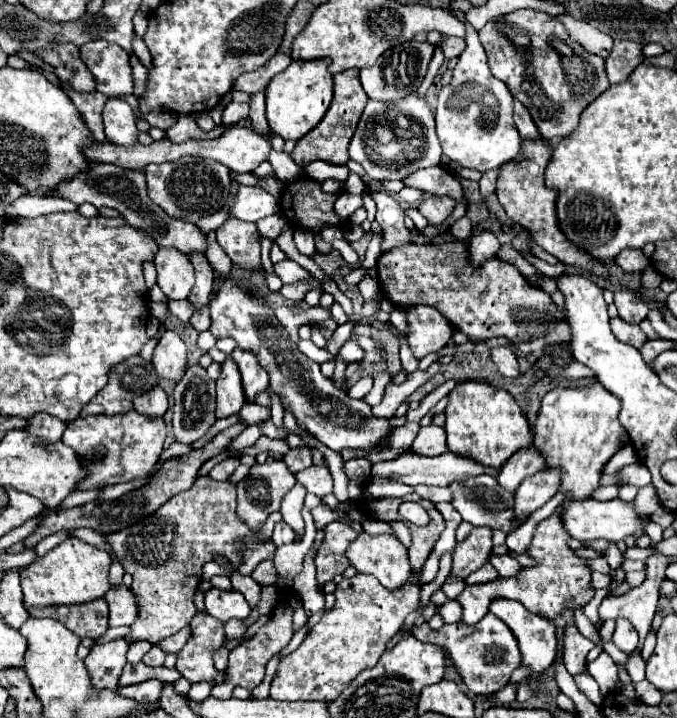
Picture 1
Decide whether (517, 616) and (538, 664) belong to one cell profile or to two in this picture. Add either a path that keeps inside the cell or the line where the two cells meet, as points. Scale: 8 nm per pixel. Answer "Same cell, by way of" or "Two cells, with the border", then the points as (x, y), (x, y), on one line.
Same cell, by way of (526, 640)

